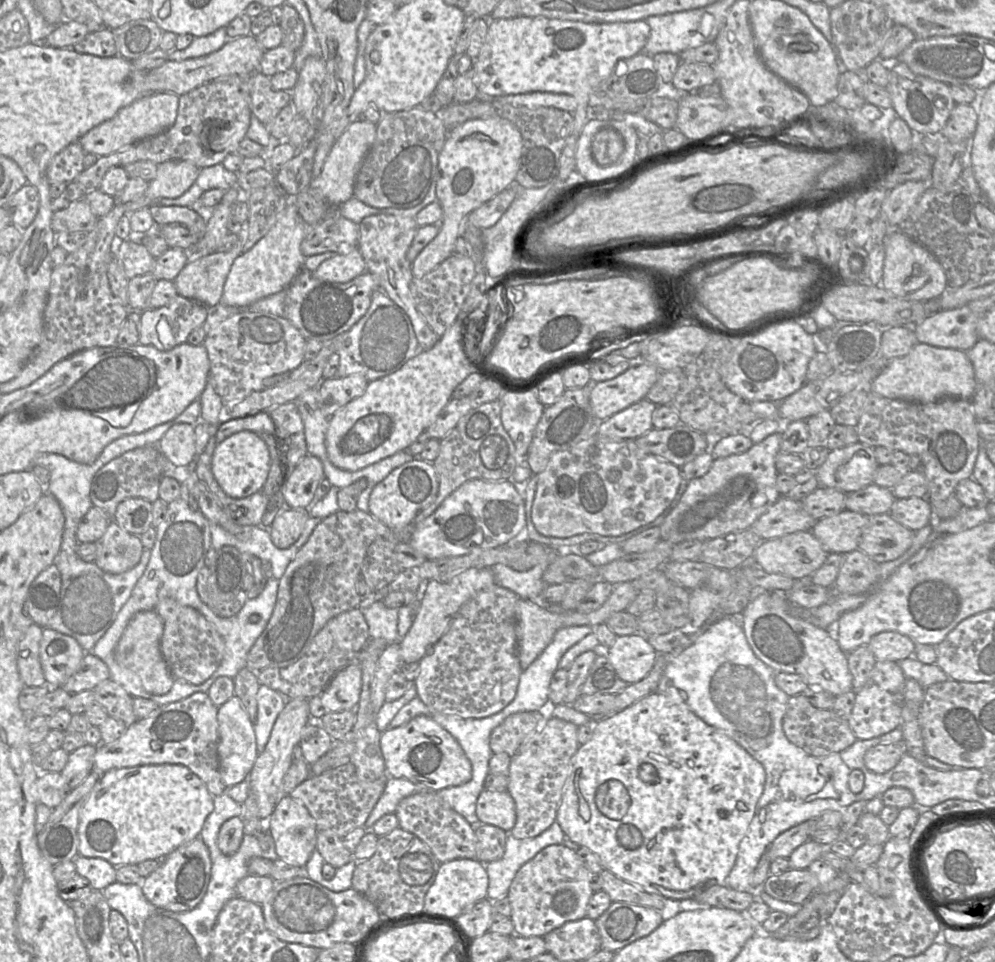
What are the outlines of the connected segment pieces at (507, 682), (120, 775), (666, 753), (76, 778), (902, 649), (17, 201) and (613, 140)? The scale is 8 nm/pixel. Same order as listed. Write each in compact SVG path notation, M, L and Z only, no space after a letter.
M494 584L461 606L446 632L419 661L420 672L415 683L418 697L427 706L446 715L482 719L500 712L514 700L523 671L516 635L519 599L513 591Z
M155 764L110 770L93 787L80 811L78 853L83 857L105 859L115 867L162 860L178 847L199 837L213 809L213 796L206 785L184 765Z
M653 692L623 711L596 723L592 737L579 746L571 759L570 774L557 811L557 821L566 837L597 854L603 869L612 872L618 878L646 892L661 894L667 899L694 898L711 886L725 885L736 862L740 842L755 815L765 782L766 772L763 765L738 743L669 696Z
M85 744L69 754L64 769L60 772L66 783L66 793L79 786L94 771L94 757L98 746Z
M894 631L876 634L868 643L877 661L901 661L914 655L917 644Z
M26 183L11 196L3 207L10 212L12 224L24 230L34 220L38 212L39 201L37 189Z
M603 127L592 139L592 156L600 166L609 166L621 161L624 138L613 127Z

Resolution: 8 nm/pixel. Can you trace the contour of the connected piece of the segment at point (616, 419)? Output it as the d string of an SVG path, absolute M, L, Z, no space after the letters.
M641 399L605 420L598 420L597 434L611 439L636 439L653 428L652 413L656 407L648 399Z

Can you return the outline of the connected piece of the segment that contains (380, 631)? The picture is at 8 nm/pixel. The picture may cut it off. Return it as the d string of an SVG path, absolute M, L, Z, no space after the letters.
M370 600L369 605L363 607L370 639L384 639L387 645L399 642L398 608L386 607L382 600Z

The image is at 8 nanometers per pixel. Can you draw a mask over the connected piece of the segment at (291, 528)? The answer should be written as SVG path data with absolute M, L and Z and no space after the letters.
M292 508L278 514L270 526L273 544L279 549L292 546L302 534L309 518L309 509Z

